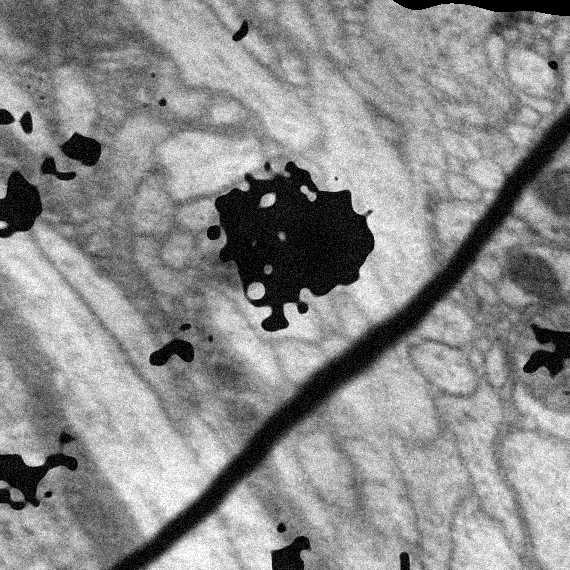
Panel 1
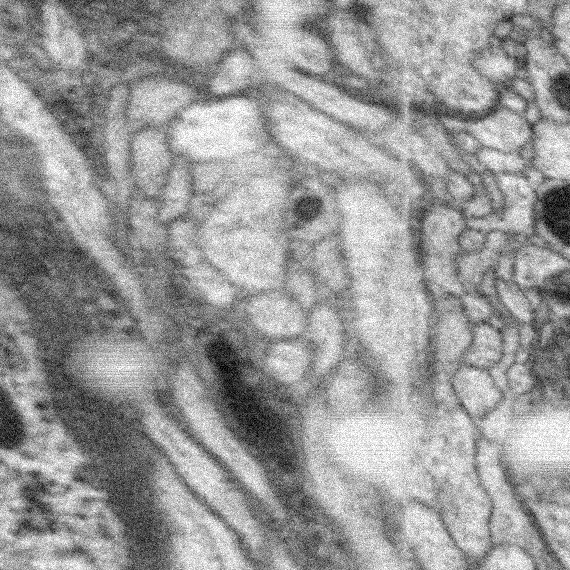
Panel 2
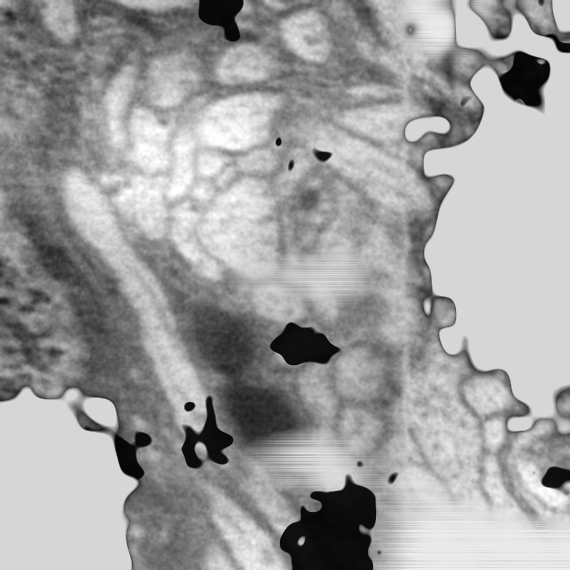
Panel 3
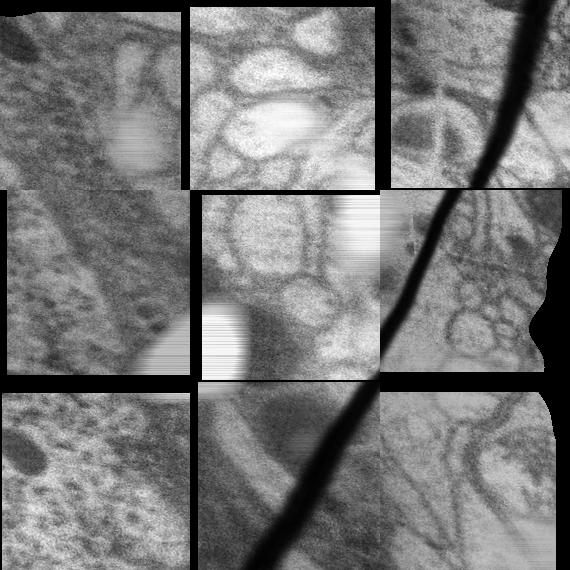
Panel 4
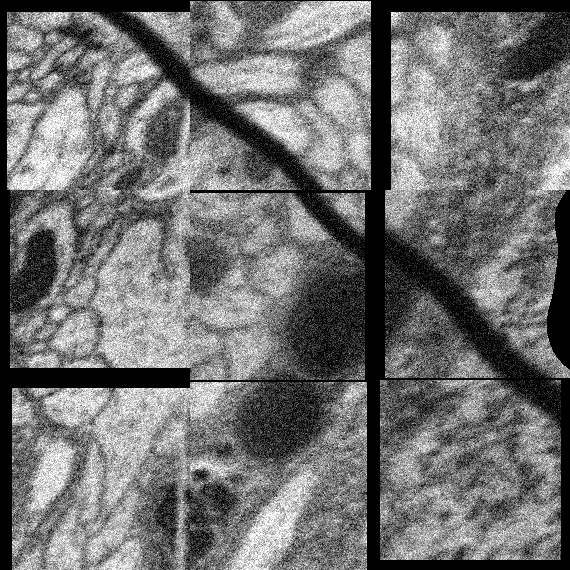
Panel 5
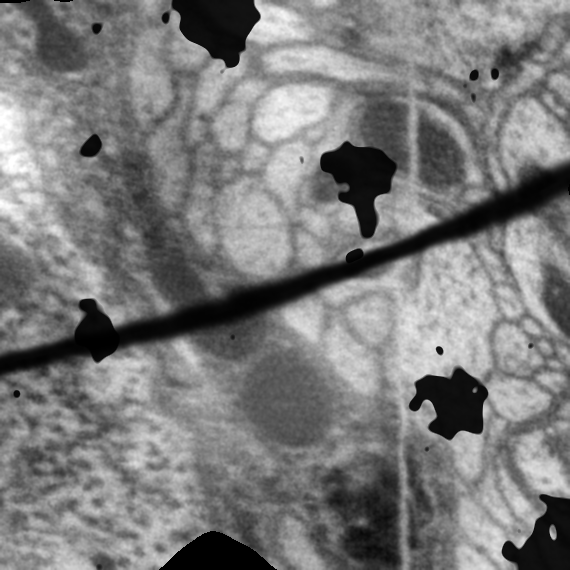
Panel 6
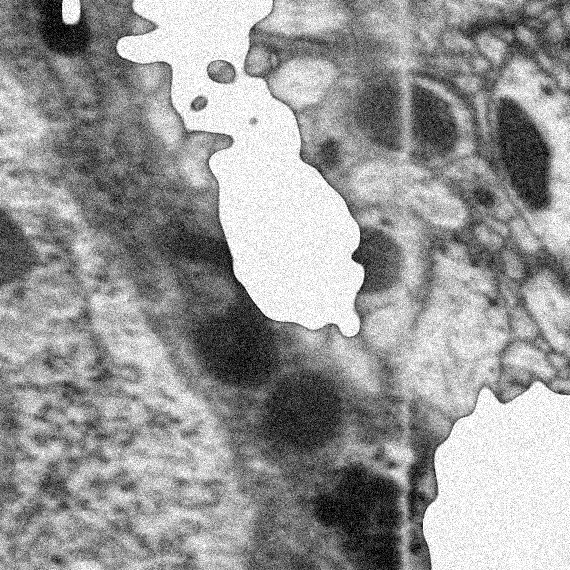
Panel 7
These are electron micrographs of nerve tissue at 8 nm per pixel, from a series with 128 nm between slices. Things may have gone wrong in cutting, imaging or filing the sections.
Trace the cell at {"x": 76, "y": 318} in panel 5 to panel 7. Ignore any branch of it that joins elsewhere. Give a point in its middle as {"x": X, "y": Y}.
{"x": 523, "y": 363}

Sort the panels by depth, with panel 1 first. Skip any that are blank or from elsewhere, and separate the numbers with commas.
1, 2, 3, 4, 5, 6, 7

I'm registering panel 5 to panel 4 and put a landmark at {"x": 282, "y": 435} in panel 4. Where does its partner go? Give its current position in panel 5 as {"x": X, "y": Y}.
{"x": 314, "y": 415}

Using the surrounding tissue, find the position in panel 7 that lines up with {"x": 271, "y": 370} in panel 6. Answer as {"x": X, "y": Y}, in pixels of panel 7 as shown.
{"x": 280, "y": 394}

